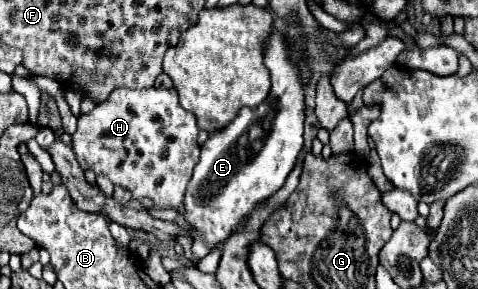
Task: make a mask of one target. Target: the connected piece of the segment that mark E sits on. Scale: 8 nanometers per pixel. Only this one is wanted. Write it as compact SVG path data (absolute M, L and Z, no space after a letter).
M272 32L266 40L266 68L272 76L268 98L256 108L242 108L224 130L212 134L200 148L200 160L184 194L184 220L194 240L194 254L204 258L220 242L226 242L256 204L268 200L296 164L304 132L304 90L300 72L288 58L282 34Z

